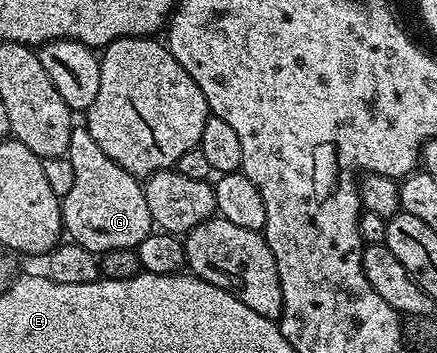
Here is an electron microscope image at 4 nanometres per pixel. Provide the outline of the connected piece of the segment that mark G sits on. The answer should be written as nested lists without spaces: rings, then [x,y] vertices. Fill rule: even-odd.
[[[73,126],[66,157],[70,165],[74,165],[74,185],[70,188],[70,193],[62,197],[64,231],[71,242],[82,245],[93,253],[103,253],[110,249],[137,248],[147,235],[153,234],[154,224],[150,217],[150,209],[146,205],[141,180],[126,173],[126,169],[122,169],[120,165],[110,161],[110,157],[106,157],[106,153],[98,149],[98,141],[90,137],[87,126]]]

